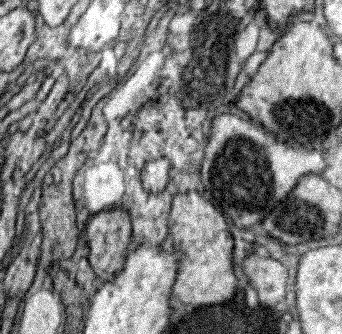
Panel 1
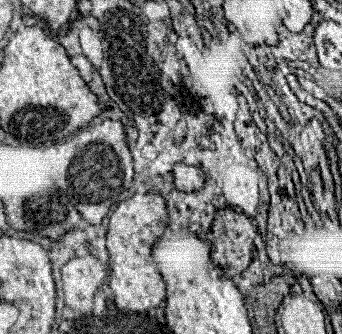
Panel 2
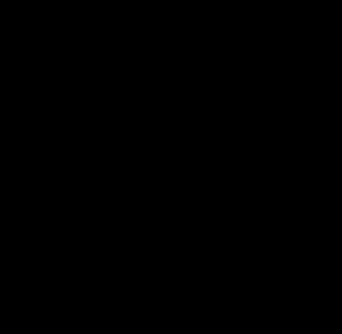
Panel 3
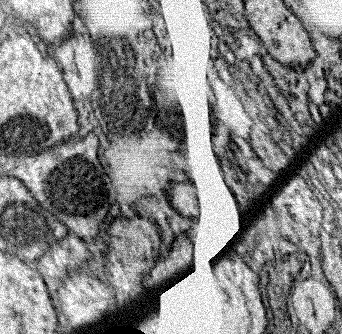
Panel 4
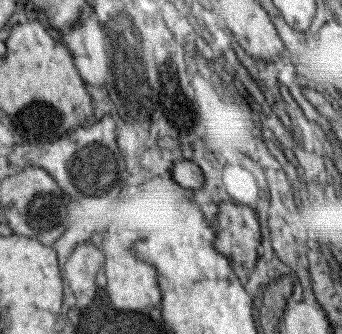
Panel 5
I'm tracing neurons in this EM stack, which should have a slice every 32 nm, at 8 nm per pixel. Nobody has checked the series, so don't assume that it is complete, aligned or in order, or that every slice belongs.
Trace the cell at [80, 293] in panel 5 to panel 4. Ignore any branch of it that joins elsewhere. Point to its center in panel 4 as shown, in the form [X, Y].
[83, 302]

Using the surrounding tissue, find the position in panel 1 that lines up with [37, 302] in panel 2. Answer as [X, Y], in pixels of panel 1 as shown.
[312, 295]

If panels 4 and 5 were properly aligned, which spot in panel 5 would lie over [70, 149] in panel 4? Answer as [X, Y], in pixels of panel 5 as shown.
[89, 134]

